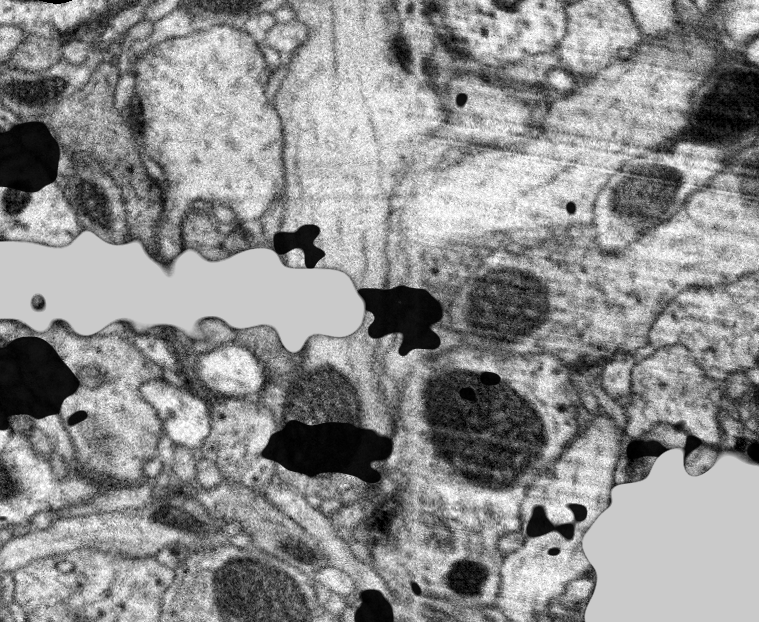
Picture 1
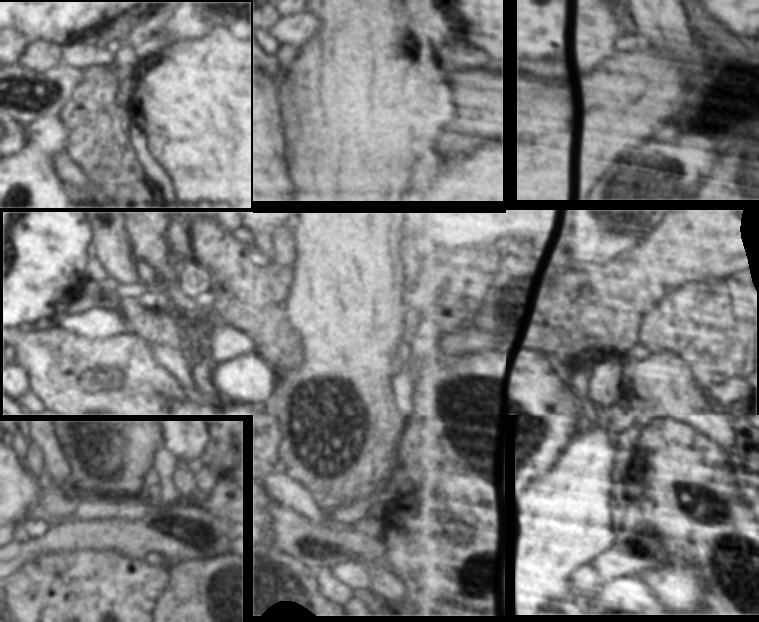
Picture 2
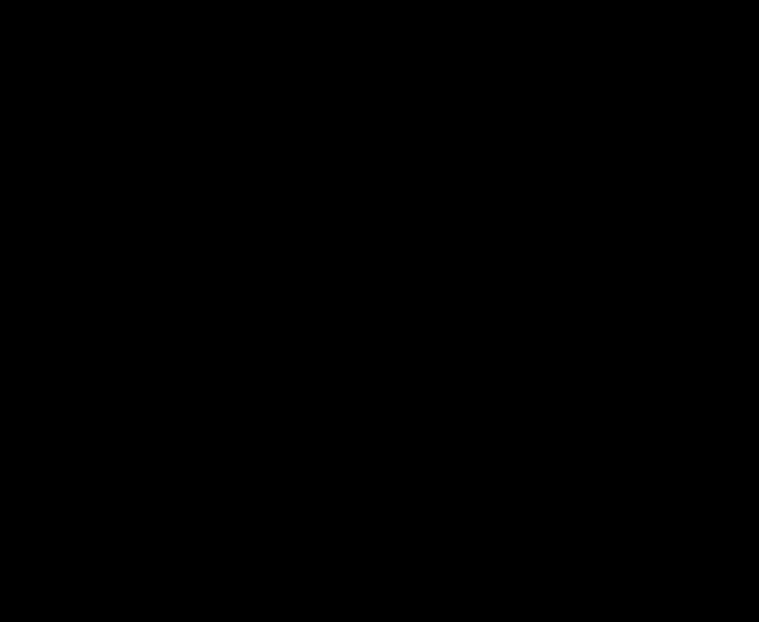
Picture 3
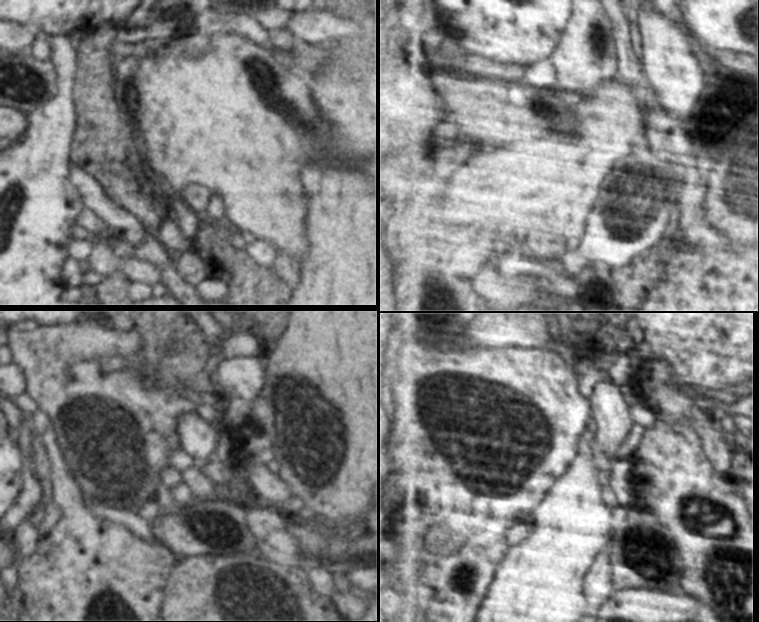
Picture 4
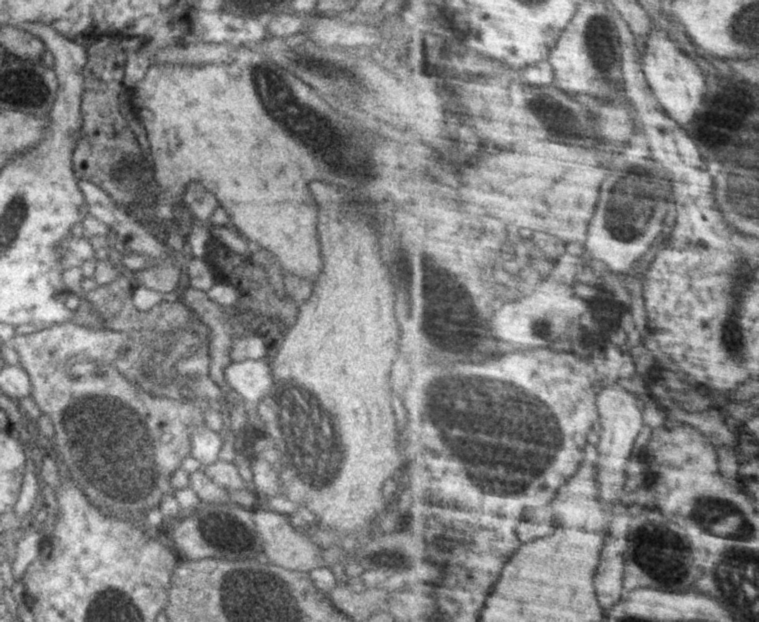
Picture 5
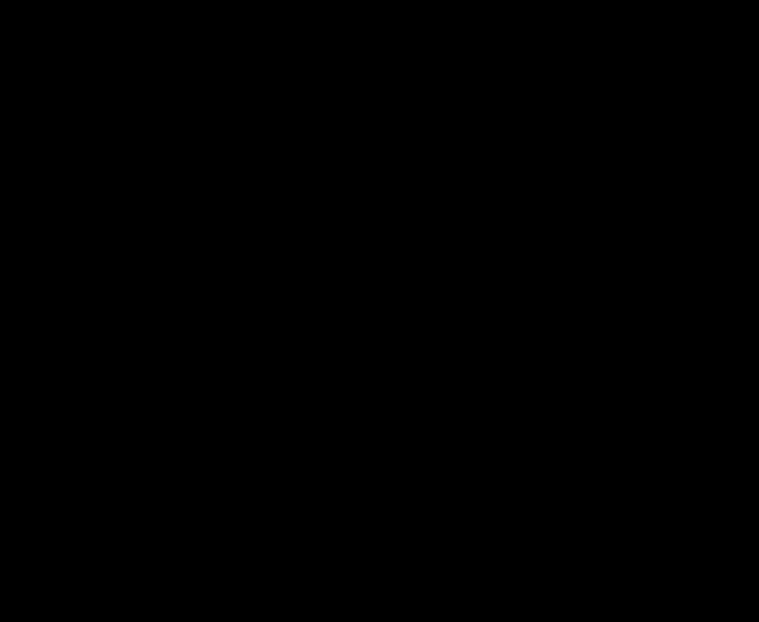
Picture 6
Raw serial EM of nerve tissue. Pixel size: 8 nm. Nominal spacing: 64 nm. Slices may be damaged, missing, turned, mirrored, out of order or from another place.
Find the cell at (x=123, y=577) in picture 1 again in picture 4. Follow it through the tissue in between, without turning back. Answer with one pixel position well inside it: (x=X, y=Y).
(x=92, y=589)

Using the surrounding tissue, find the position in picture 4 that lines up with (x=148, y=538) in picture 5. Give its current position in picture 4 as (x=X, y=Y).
(x=145, y=537)

